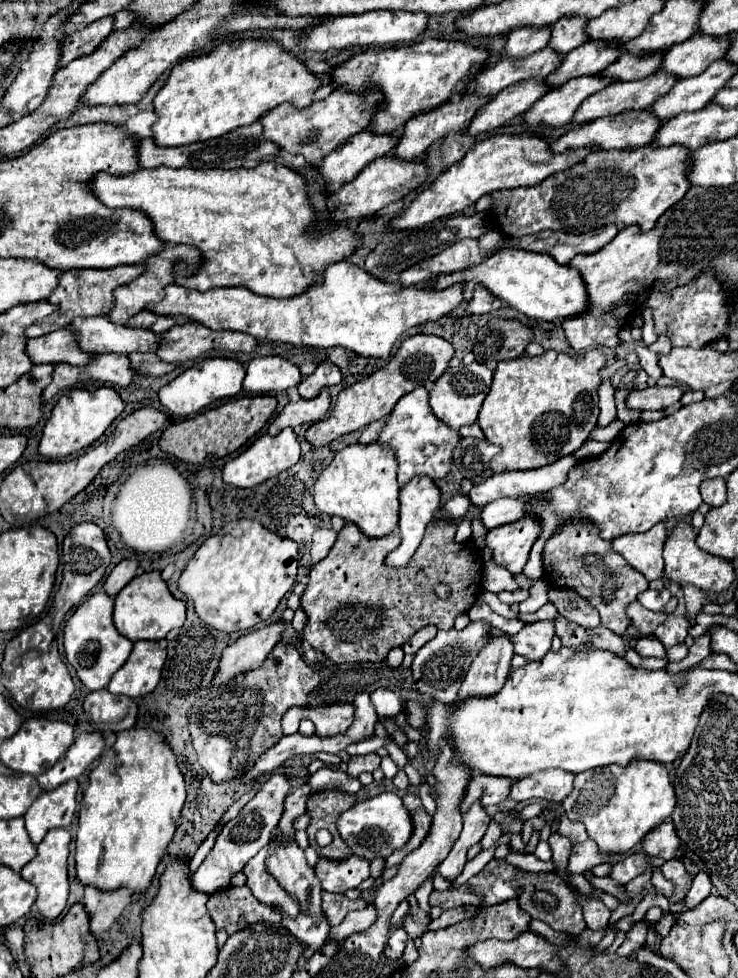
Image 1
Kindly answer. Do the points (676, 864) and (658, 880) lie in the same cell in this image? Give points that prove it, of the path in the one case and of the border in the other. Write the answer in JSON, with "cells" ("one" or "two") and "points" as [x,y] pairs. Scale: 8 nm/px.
{"cells":"two","points":[[660,868],[665,879],[671,881],[673,887],[675,887],[670,900]]}

